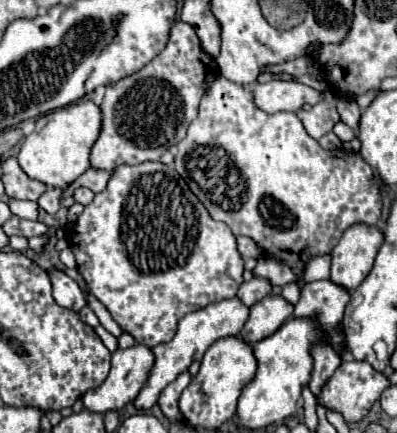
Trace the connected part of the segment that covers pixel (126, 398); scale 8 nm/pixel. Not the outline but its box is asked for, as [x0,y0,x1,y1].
[83,345,155,413]

